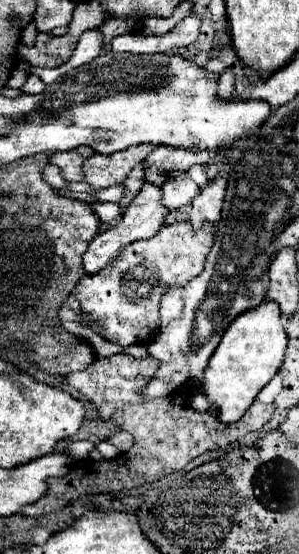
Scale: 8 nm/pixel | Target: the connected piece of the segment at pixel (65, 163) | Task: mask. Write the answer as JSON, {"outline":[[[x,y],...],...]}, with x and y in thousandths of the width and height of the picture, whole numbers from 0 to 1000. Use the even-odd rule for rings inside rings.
{"outline":[[[261,265],[261,269],[241,269],[234,280],[174,280],[161,294],[194,298],[221,327],[274,327],[274,316],[281,316],[274,294],[301,280],[308,280],[301,265]]]}

